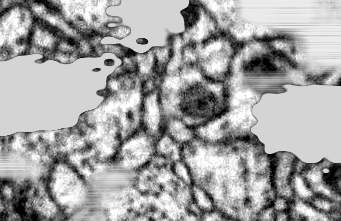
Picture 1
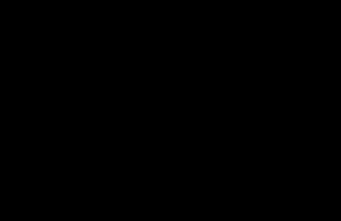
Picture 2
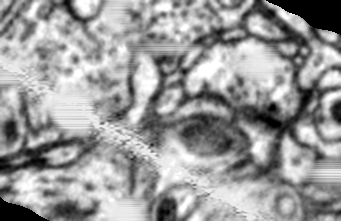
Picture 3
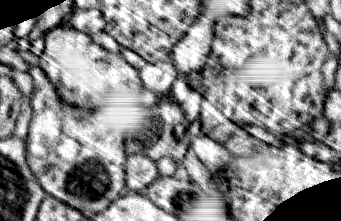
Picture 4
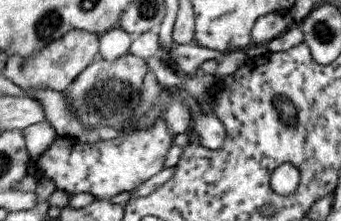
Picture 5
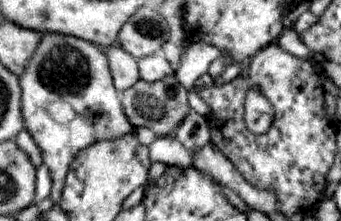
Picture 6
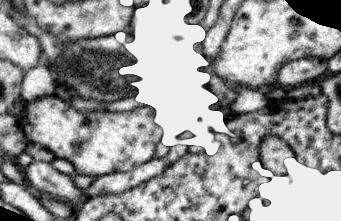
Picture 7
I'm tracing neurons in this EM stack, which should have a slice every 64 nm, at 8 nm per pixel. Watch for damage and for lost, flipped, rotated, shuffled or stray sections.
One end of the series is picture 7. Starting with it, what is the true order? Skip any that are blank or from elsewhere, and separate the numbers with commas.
7, 5, 3, 1, 4, 6

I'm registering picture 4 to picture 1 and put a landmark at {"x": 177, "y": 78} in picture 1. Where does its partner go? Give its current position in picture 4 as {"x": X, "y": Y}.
{"x": 171, "y": 148}

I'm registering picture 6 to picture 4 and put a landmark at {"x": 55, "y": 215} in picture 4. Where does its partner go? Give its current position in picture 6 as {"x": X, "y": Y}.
{"x": 21, "y": 53}

